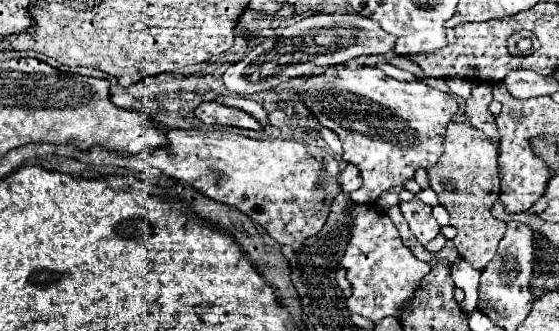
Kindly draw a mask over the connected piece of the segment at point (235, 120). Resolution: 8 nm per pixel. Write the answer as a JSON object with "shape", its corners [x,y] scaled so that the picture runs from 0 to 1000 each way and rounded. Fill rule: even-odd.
{"shape":[[[363,308],[349,332],[349,350],[367,375],[399,375],[399,381],[424,381],[424,387],[442,387],[442,393],[470,393],[470,375],[463,375],[449,344],[428,326],[392,314],[392,308]]]}

